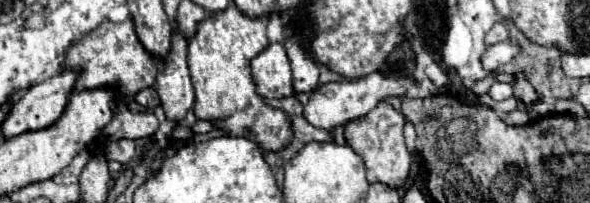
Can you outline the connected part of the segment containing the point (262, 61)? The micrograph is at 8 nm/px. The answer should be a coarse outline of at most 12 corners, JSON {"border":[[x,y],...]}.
{"border":[[273,42],[251,60],[263,98],[293,94],[283,44]]}

